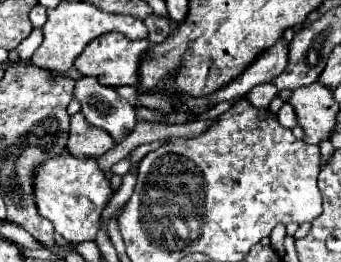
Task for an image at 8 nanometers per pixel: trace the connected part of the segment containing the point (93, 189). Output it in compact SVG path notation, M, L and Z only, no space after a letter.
M64 150L58 158L40 162L34 172L34 196L38 214L48 218L56 232L70 244L78 244L96 238L102 208L108 196L112 196L112 188L104 172L98 168L96 158L74 158L68 150Z

